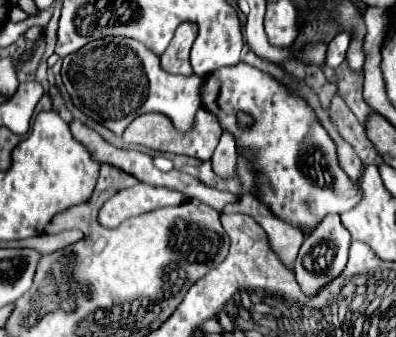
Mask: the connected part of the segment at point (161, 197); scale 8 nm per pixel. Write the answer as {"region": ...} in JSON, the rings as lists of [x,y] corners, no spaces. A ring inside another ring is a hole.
{"region":[[[137,183],[135,187],[123,189],[103,203],[99,211],[99,223],[103,227],[117,227],[129,217],[137,217],[165,205],[179,205],[185,199],[187,197],[183,193],[173,189]]]}

